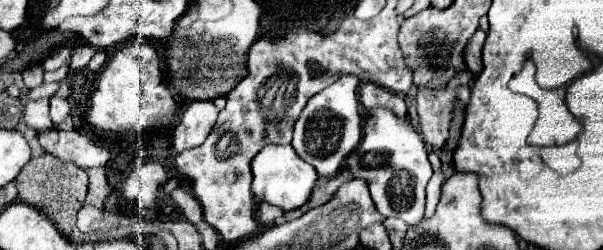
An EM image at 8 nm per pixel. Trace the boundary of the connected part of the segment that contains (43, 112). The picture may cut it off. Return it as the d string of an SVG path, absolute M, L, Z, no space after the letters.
M36 100L36 102L30 102L26 106L26 112L24 112L24 120L30 128L34 130L40 130L40 128L50 128L52 122L48 118L48 100Z

